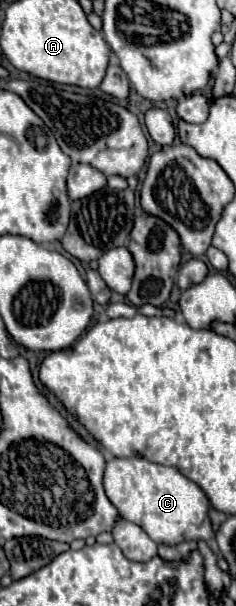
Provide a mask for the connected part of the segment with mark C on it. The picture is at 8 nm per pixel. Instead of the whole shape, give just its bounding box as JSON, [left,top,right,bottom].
[103,456,215,546]

